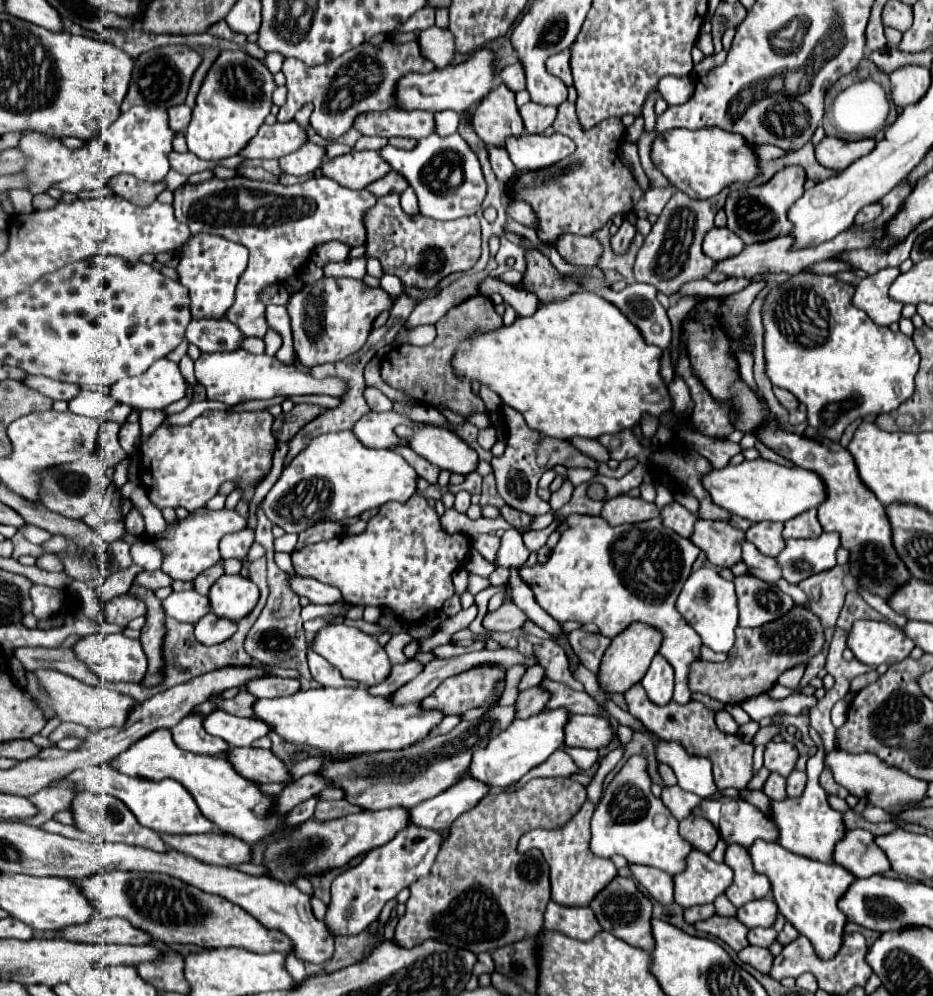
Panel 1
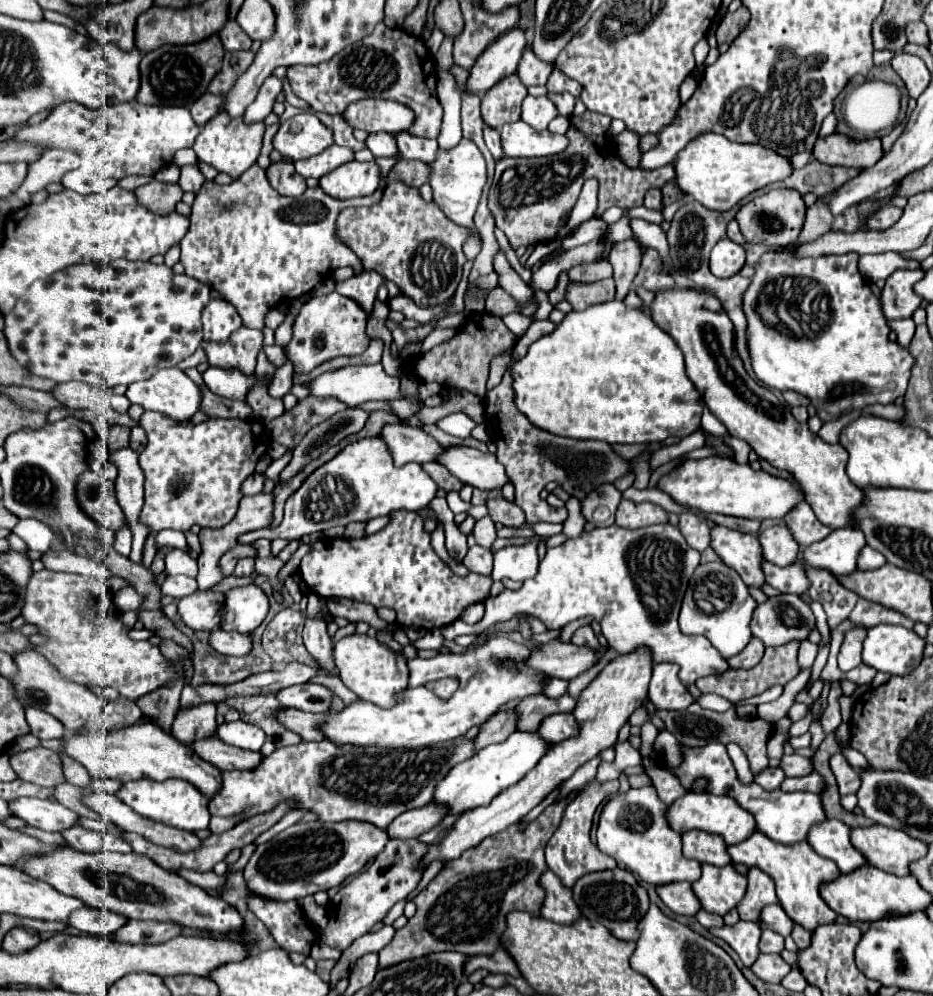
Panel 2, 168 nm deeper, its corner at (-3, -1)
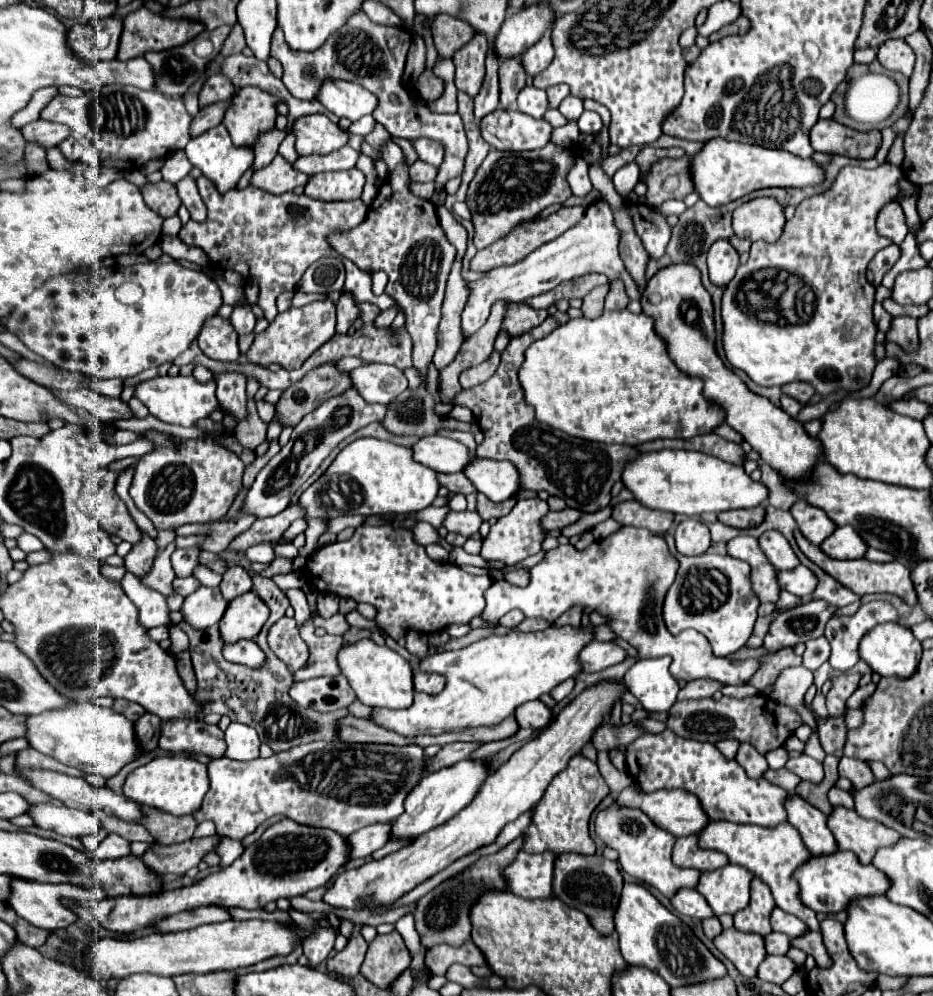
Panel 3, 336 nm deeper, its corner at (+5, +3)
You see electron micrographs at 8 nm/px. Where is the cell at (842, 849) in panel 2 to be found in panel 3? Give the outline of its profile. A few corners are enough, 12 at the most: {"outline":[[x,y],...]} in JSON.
{"outline":[[791,794],[787,822],[811,854],[837,852],[827,816]]}

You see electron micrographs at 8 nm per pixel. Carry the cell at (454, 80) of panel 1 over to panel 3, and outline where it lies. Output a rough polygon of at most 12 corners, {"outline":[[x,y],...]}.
{"outline":[[533,4],[507,18],[497,56],[521,56],[555,26],[555,12]]}

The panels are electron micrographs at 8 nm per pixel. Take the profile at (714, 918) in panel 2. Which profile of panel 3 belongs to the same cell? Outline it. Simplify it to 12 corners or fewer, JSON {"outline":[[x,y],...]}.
{"outline":[[717,918],[703,920],[707,938],[721,934],[721,924]]}

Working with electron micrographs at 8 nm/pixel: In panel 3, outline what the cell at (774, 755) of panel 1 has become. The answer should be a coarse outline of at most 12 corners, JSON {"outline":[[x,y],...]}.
{"outline":[[807,754],[789,758],[785,768],[801,780],[819,784],[823,764]]}

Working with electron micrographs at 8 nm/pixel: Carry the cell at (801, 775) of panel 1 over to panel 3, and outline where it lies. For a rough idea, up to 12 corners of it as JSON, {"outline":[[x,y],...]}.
{"outline":[[787,768],[767,770],[765,780],[781,786],[789,794],[801,782]]}

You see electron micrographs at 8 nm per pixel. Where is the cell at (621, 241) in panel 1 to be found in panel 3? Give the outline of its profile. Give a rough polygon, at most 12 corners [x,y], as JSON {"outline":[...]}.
{"outline":[[611,282],[605,310],[623,310],[629,304],[623,284]]}

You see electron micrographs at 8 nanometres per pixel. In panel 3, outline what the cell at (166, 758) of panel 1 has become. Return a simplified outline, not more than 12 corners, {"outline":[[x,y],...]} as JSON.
{"outline":[[95,702],[27,716],[27,742],[85,774],[139,758],[133,724]]}

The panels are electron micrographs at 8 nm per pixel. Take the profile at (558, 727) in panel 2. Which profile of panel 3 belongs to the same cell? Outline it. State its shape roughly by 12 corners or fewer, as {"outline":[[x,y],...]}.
{"outline":[[541,700],[515,710],[519,728],[545,728],[551,710]]}

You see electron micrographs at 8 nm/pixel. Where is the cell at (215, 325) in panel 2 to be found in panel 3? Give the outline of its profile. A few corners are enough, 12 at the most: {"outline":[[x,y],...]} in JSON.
{"outline":[[221,316],[197,340],[219,362],[239,360],[237,332]]}

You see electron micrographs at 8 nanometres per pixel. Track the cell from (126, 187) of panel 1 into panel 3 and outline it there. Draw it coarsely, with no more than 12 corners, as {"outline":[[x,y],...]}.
{"outline":[[165,180],[141,188],[145,204],[163,218],[175,216],[181,198]]}

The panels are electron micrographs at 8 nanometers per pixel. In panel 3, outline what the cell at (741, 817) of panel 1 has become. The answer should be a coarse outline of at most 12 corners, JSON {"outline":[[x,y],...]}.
{"outline":[[633,782],[617,804],[639,808],[673,836],[707,826],[699,800],[681,790],[641,792]]}

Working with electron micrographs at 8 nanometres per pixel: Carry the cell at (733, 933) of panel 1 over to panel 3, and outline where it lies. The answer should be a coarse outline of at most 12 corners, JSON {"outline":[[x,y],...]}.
{"outline":[[723,930],[713,940],[739,974],[757,976],[765,960],[763,936]]}

